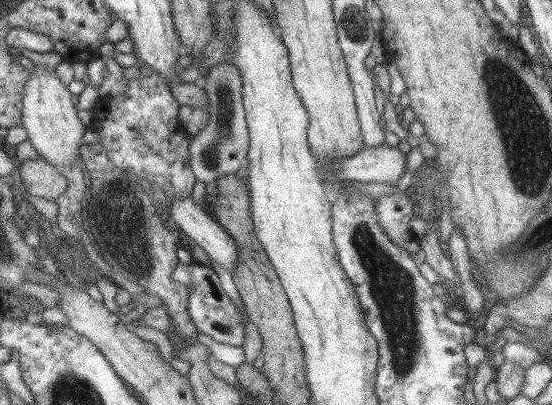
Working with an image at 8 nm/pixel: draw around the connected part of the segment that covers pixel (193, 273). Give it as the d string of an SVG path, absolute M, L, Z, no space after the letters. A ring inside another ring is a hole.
M178 261L171 272L170 279L185 287L185 293L188 294L187 313L198 332L208 335L220 344L242 346L245 330L241 321L241 314L233 305L230 297L224 292L217 274L211 268L197 262L183 264Z

